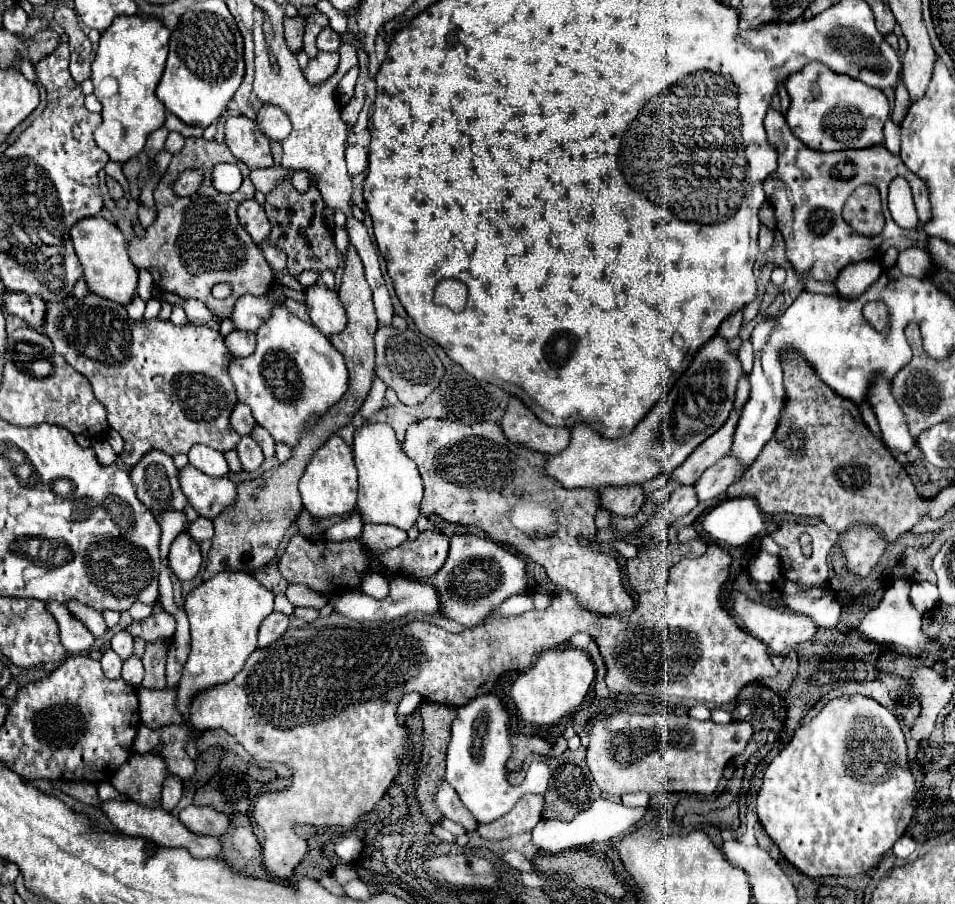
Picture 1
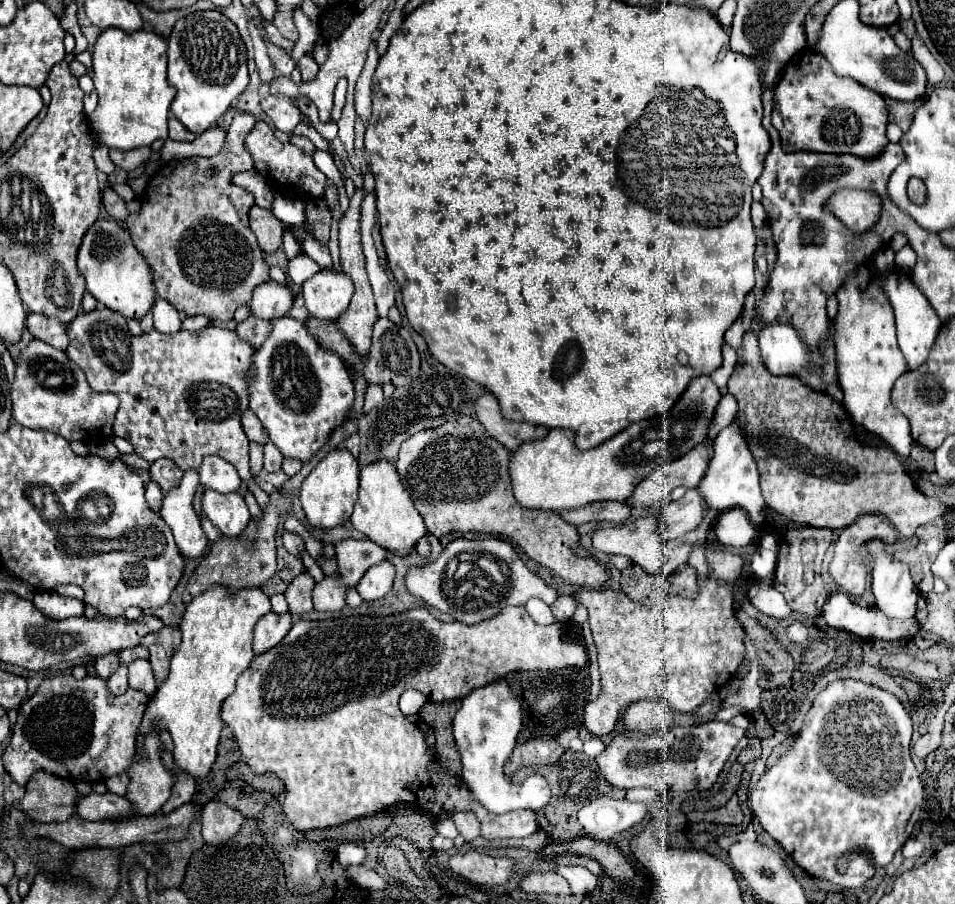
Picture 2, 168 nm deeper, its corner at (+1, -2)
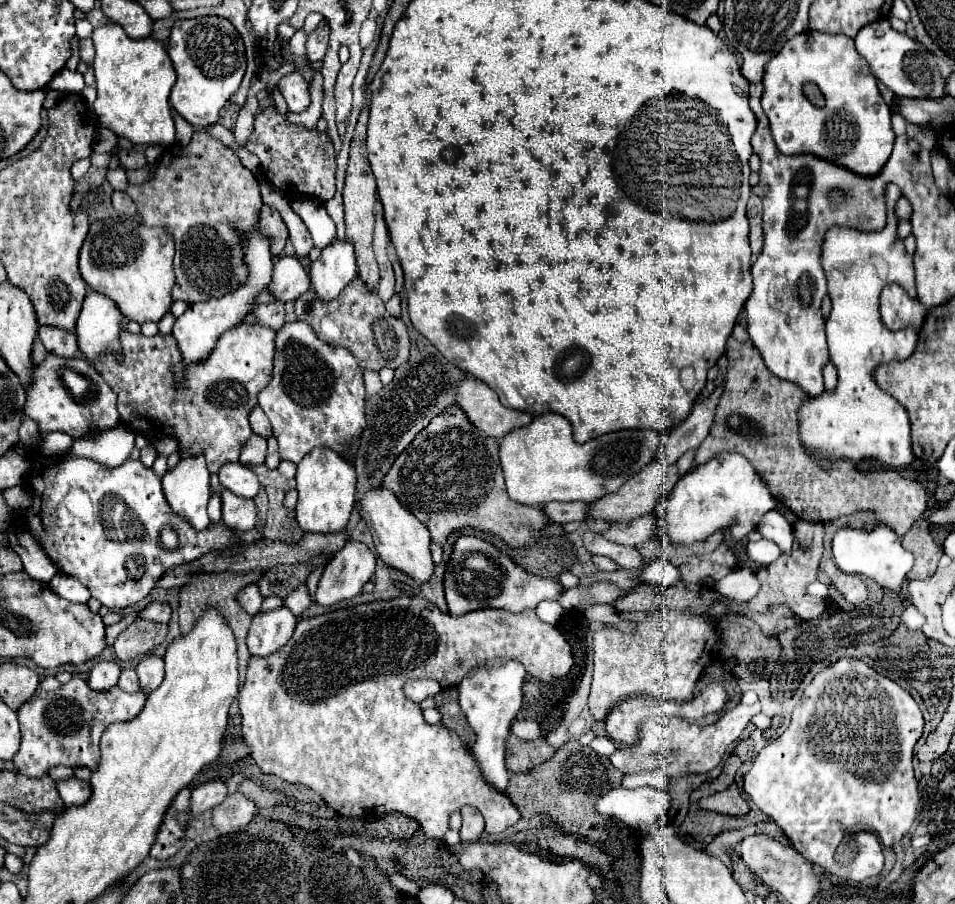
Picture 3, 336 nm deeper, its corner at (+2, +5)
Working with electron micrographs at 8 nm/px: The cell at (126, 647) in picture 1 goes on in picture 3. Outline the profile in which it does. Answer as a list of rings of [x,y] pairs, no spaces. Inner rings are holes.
[[[100,660],[94,664],[94,668],[90,670],[90,678],[88,684],[94,690],[110,690],[112,686],[116,686],[120,676],[120,666],[116,662],[108,662],[108,660]]]

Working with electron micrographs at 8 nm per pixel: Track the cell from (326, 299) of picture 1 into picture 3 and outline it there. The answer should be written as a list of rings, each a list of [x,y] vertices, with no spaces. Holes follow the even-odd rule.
[[[334,240],[322,250],[322,256],[310,264],[310,286],[324,302],[338,298],[338,294],[356,278],[354,248],[348,240]]]

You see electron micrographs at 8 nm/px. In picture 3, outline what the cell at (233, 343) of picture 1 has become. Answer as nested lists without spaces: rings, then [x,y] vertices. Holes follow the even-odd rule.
[[[278,302],[258,304],[258,306],[252,310],[252,316],[256,318],[256,322],[258,322],[260,326],[278,330],[278,328],[282,328],[282,324],[284,324],[284,304],[278,304]]]

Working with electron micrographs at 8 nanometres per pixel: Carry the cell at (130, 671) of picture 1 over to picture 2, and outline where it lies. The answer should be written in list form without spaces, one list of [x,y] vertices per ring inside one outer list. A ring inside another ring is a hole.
[[[135,659],[129,665],[129,687],[137,689],[137,691],[143,691],[147,695],[153,695],[157,691],[153,667],[147,659]]]

